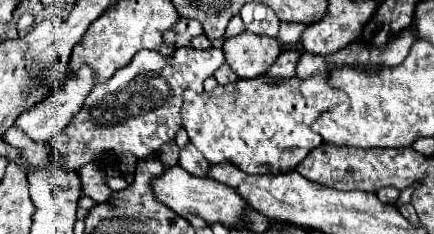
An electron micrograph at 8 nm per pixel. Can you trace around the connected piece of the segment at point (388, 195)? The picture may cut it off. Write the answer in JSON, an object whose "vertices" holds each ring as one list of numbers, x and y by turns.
{"vertices":[[385,187,376,193,383,203,395,204,400,196,400,191,394,187]]}

